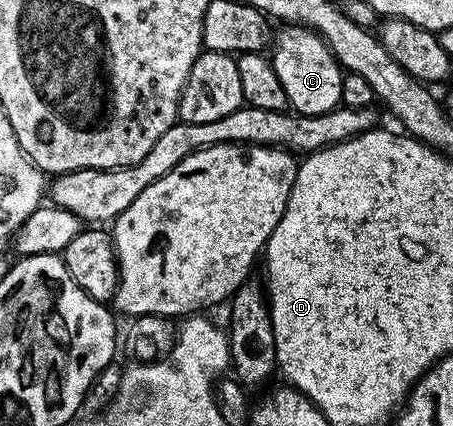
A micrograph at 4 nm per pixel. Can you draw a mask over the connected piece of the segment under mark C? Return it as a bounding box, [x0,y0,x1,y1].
[270,25,344,115]

